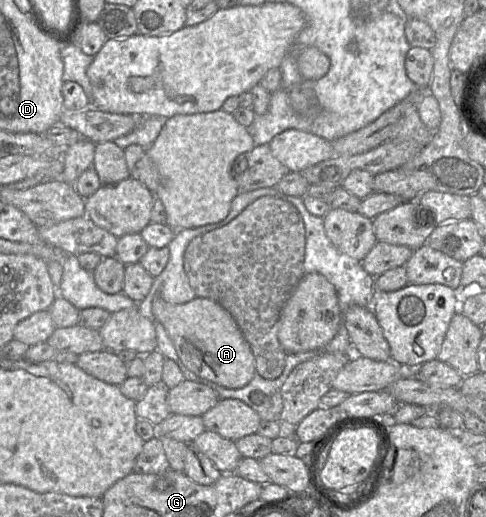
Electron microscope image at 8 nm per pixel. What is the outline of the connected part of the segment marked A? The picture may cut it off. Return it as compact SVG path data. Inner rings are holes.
M156 295L152 312L168 332L183 364L196 375L226 388L241 388L253 378L255 358L233 316L218 302L196 297L184 304L166 302Z

